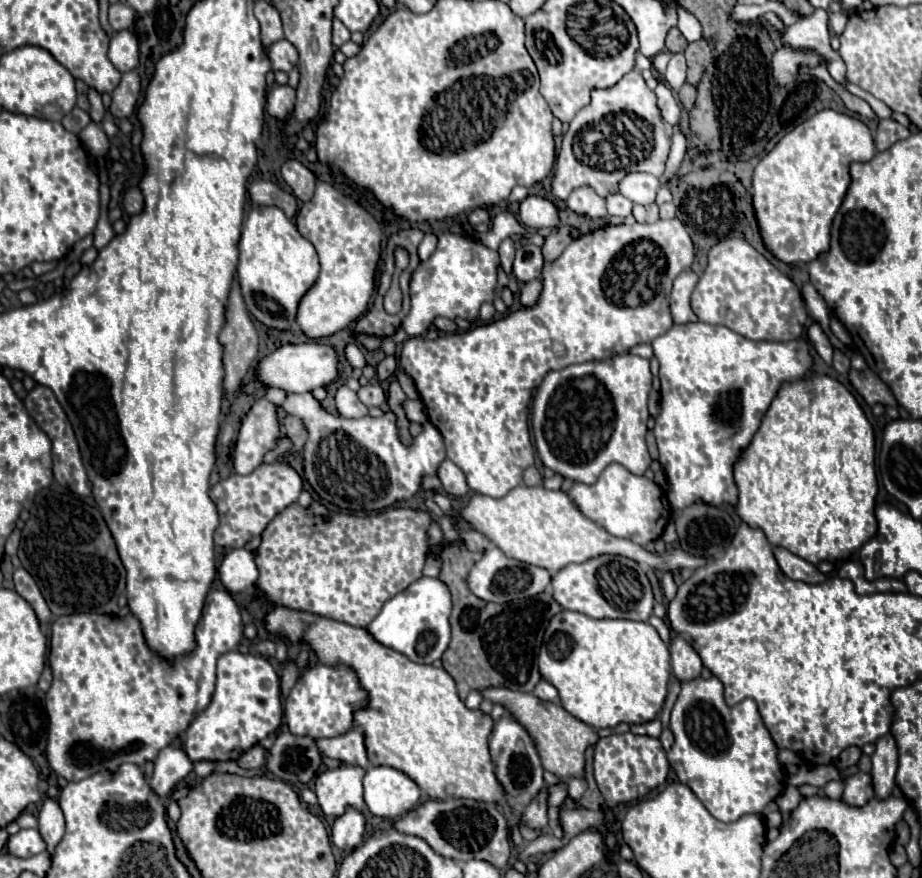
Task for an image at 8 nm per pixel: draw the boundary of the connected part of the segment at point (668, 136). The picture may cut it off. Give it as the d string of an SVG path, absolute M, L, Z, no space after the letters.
M638 70L624 76L614 88L594 90L592 102L582 108L562 136L562 148L556 156L552 196L566 202L582 186L590 186L598 196L618 194L620 180L630 172L648 172L662 176L664 162L672 144L672 128L662 120L658 98Z

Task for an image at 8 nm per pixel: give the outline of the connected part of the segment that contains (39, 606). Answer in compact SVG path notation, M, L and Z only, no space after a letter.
M24 568L14 570L14 584L16 584L16 592L34 608L38 620L40 622L48 620L50 618L50 610L48 610L48 606L44 602L44 596L40 594L34 578Z

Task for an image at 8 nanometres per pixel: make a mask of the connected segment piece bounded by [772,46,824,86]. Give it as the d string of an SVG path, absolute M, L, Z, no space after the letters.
M778 46L776 54L774 54L774 60L772 60L774 80L780 86L784 86L790 80L798 78L798 64L818 66L818 64L824 64L824 58L818 52L808 54L808 52L802 52L802 50L792 50L792 48L786 48L786 46Z

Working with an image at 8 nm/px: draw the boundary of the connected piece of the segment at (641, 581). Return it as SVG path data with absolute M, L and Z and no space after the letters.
M598 556L586 564L570 564L552 576L556 602L574 612L582 612L590 618L626 618L648 622L652 616L654 594L644 570L630 558L622 556Z

